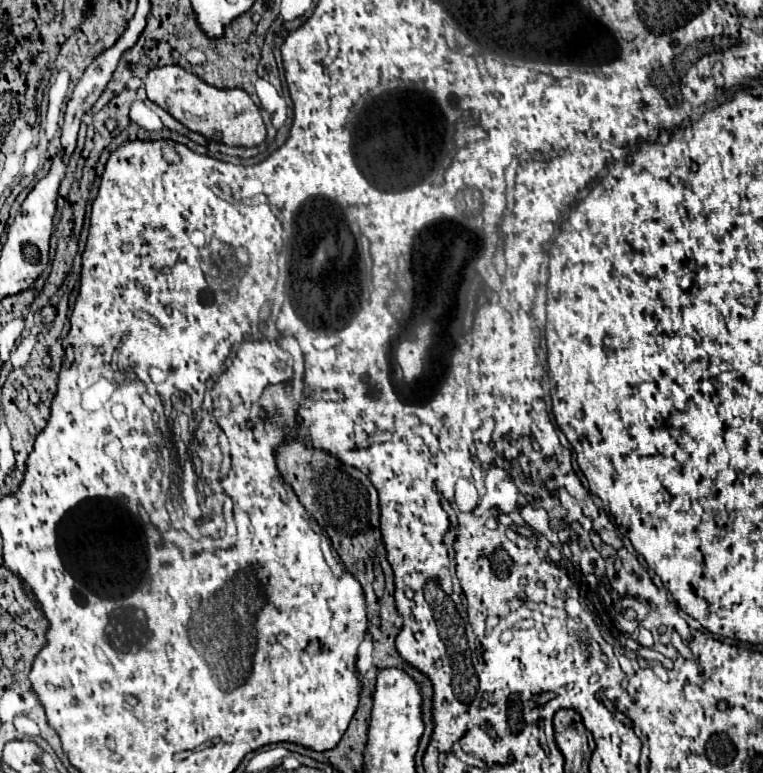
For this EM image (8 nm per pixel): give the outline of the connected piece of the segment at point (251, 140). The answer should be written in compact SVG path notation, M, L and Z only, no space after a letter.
M177 64L149 70L143 84L149 100L167 110L183 126L209 140L223 142L227 146L259 146L267 136L259 108L241 88L215 88Z

